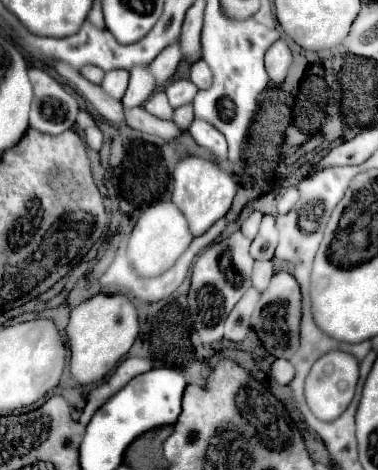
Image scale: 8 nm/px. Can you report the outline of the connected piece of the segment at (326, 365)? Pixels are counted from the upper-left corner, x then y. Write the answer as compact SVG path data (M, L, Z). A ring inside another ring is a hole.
M327 352L325 356L321 356L313 364L313 368L311 368L311 372L305 380L305 400L307 400L309 410L323 422L335 420L337 416L343 414L343 410L353 400L357 378L359 378L359 368L357 368L357 360L351 354L347 354L347 352Z

